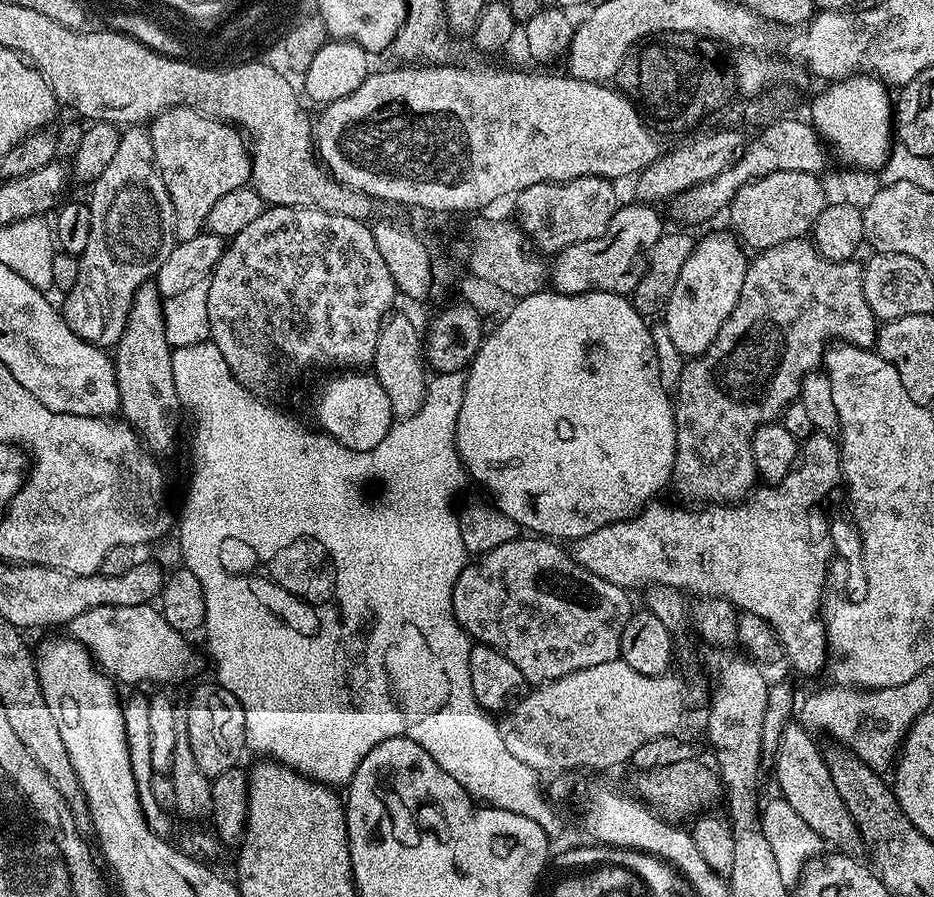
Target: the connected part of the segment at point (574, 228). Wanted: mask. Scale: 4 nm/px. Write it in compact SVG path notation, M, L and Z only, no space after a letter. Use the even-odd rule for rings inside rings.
M583 176L567 180L564 184L538 182L538 186L526 186L526 190L516 193L515 219L525 237L541 253L555 254L578 242L590 242L606 234L610 218L614 218L618 207L616 187L613 181L604 176Z

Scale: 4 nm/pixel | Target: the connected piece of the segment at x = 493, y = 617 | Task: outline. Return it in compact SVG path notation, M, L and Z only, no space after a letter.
M523 538L511 540L494 550L477 555L473 559L476 560L473 564L472 561L465 563L462 574L458 574L458 578L454 582L454 594L452 595L454 618L464 627L464 631L475 643L484 644L488 648L498 650L498 654L510 658L510 662L514 662L514 666L518 666L518 670L522 670L525 681L532 686L549 684L551 680L557 680L566 674L574 674L574 670L586 670L590 666L598 666L602 662L617 659L620 654L622 630L626 630L626 622L632 617L634 611L634 605L628 601L629 593L625 589L619 588L614 582L598 578L598 574L590 574L590 570L582 567L569 553L567 556L560 549L563 547L557 541L551 538L528 539L532 540L523 540Z

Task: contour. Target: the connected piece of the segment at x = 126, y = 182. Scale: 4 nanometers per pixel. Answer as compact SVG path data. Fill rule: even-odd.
M128 126L120 133L118 150L106 170L91 185L92 221L90 222L90 242L79 256L80 269L78 282L63 297L62 311L64 319L72 326L74 334L86 342L105 350L111 349L122 338L130 314L134 294L149 283L160 271L178 243L176 238L176 211L170 202L166 186L156 171L152 157L152 143L147 131L140 126Z

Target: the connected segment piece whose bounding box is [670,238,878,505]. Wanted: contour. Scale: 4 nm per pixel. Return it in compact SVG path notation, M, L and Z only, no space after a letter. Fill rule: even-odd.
M808 238L791 240L773 248L766 248L751 257L746 270L746 278L742 282L742 294L738 294L738 302L734 306L730 318L726 318L726 322L722 322L722 330L718 330L718 338L714 338L711 346L701 356L689 359L685 363L674 393L676 457L674 458L670 484L673 489L676 487L676 492L681 496L681 498L679 497L681 501L699 502L701 505L706 505L731 504L743 500L758 484L754 454L752 453L752 439L756 427L759 424L771 424L783 417L784 408L793 404L799 397L800 384L810 373L821 367L825 351L833 342L852 344L855 348L872 348L875 345L878 335L878 321L876 315L870 310L870 302L866 302L866 290L862 290L863 267L856 263L855 259L843 260L842 262L827 260L821 256L816 245Z

